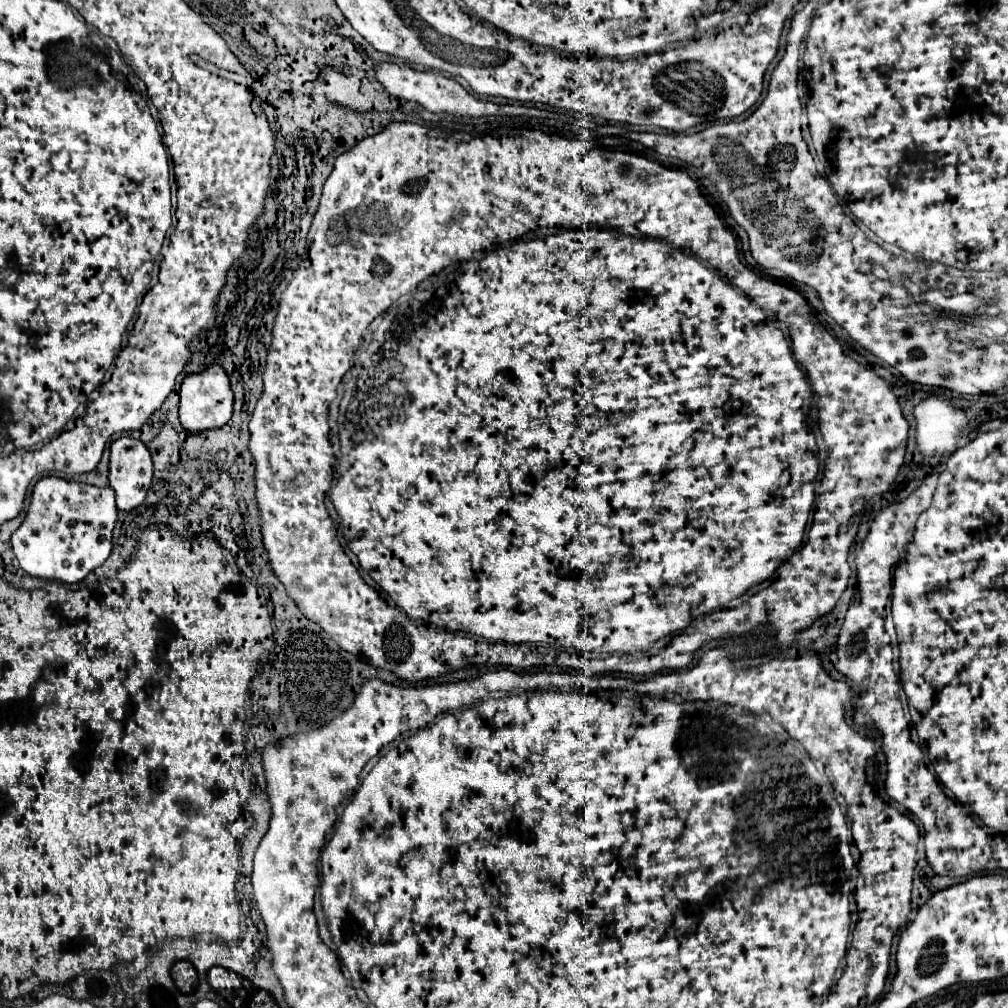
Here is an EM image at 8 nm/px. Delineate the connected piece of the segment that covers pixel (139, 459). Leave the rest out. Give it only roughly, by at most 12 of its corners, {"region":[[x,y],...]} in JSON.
{"region":[[130,436],[110,446],[116,508],[140,506],[152,484],[148,448]]}

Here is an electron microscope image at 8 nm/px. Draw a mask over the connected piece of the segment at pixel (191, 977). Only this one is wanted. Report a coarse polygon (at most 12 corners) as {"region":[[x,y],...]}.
{"region":[[180,960],[172,966],[174,984],[192,994],[198,988],[196,968]]}

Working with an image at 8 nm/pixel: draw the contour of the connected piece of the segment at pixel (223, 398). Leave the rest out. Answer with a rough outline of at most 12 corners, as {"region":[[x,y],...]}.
{"region":[[222,366],[188,374],[180,422],[188,432],[224,426],[234,394]]}

